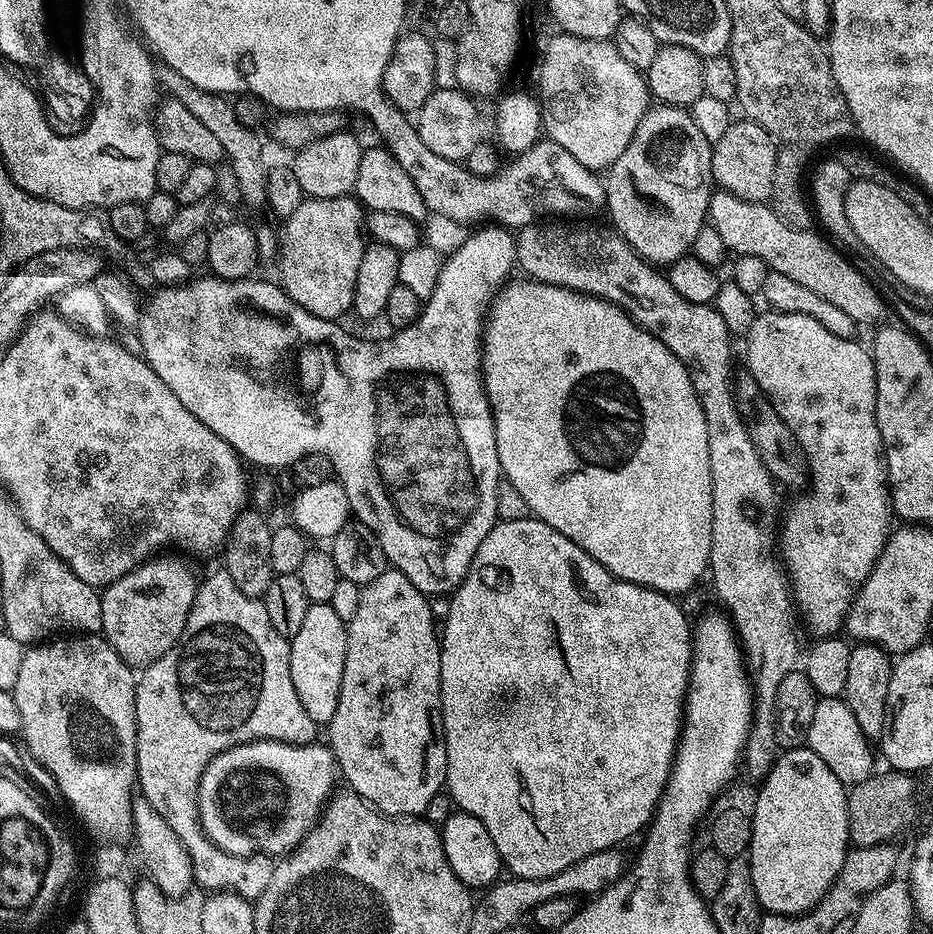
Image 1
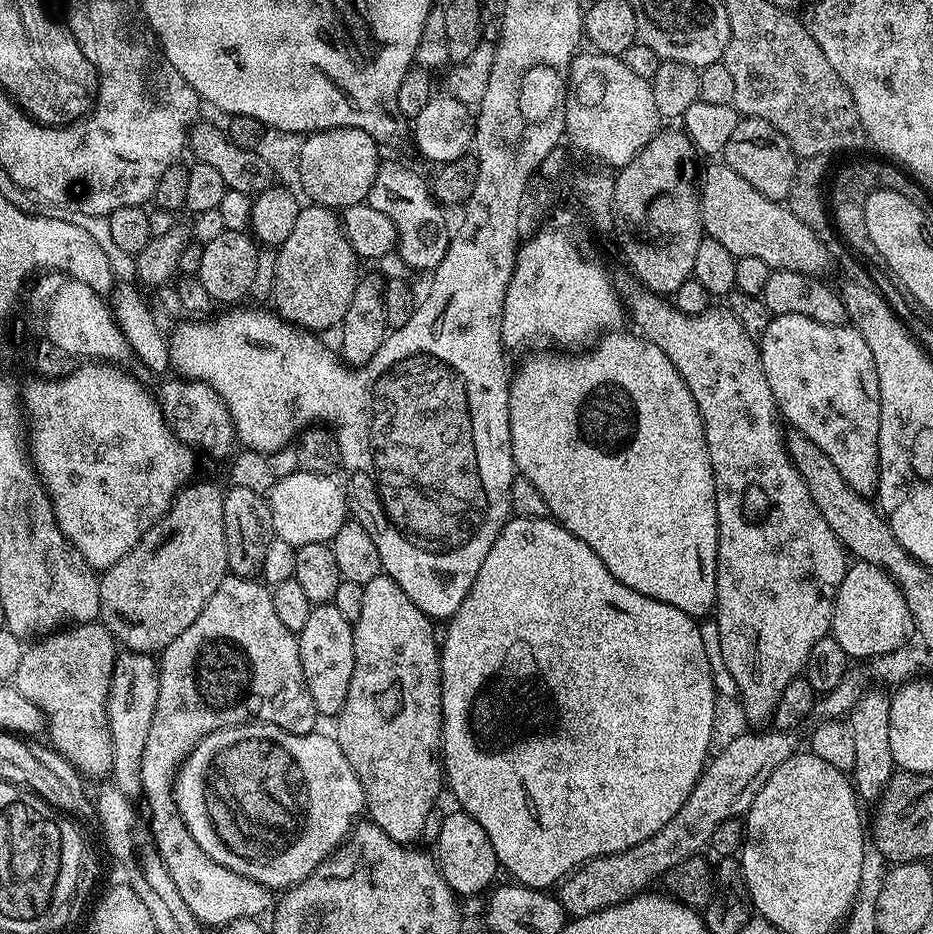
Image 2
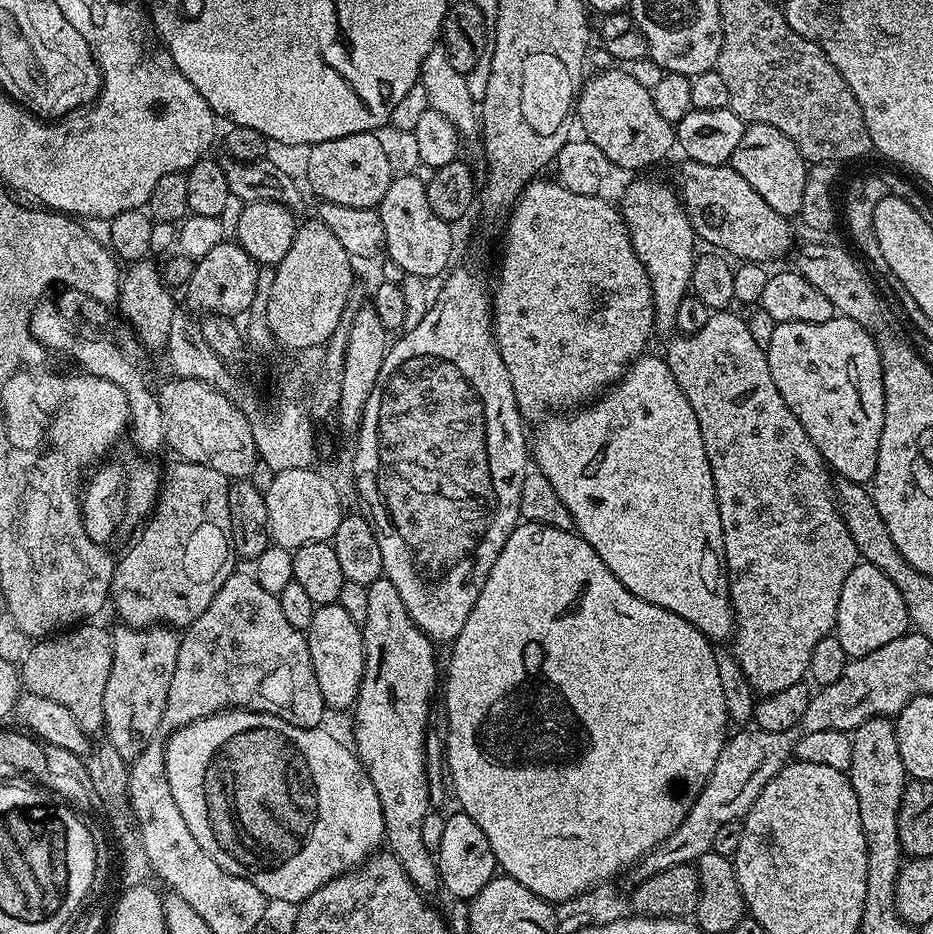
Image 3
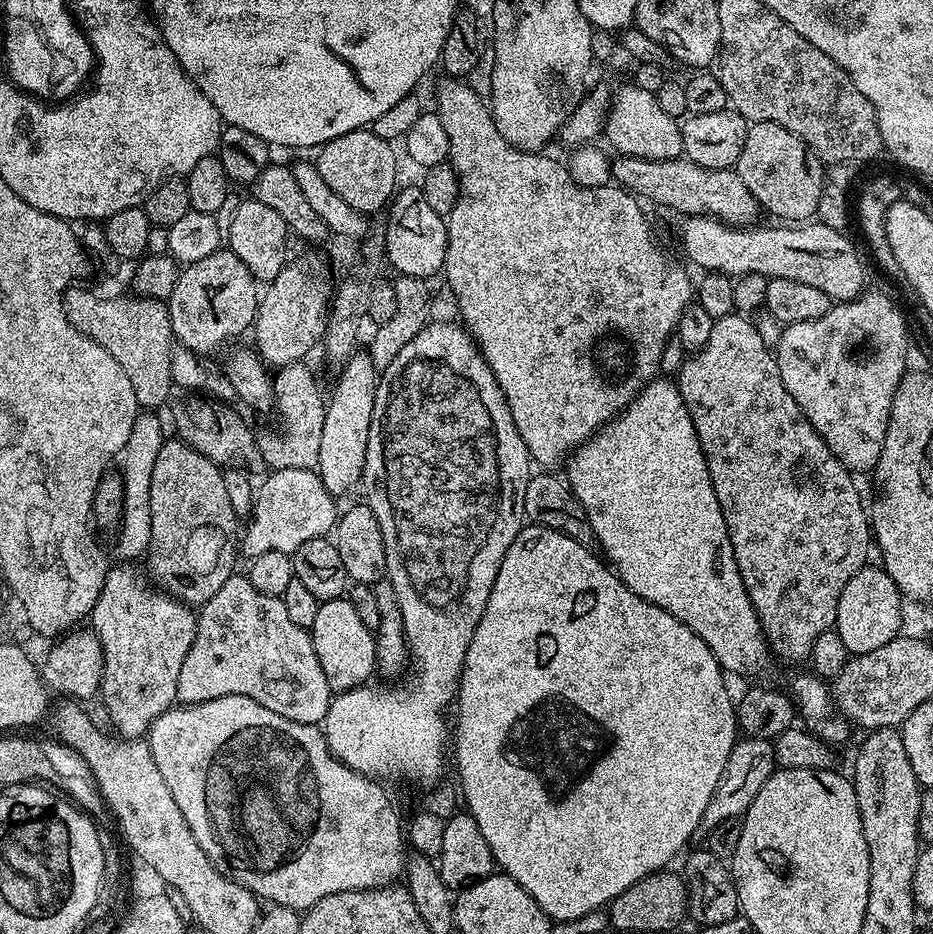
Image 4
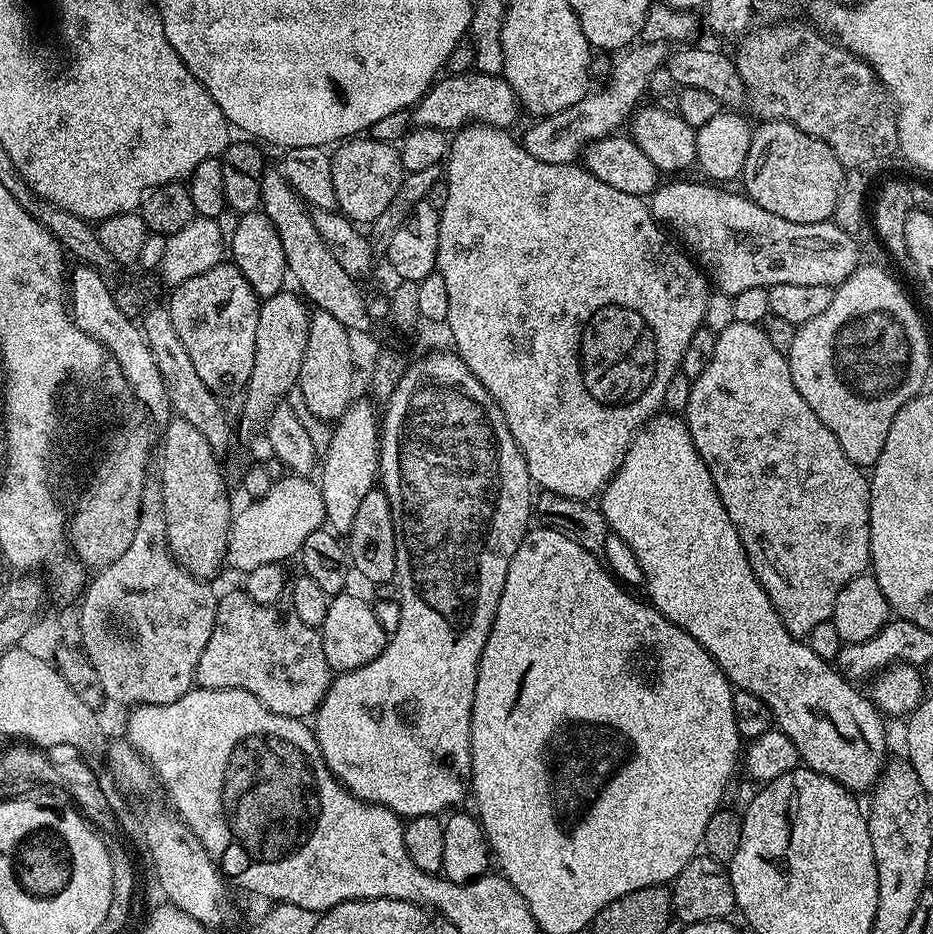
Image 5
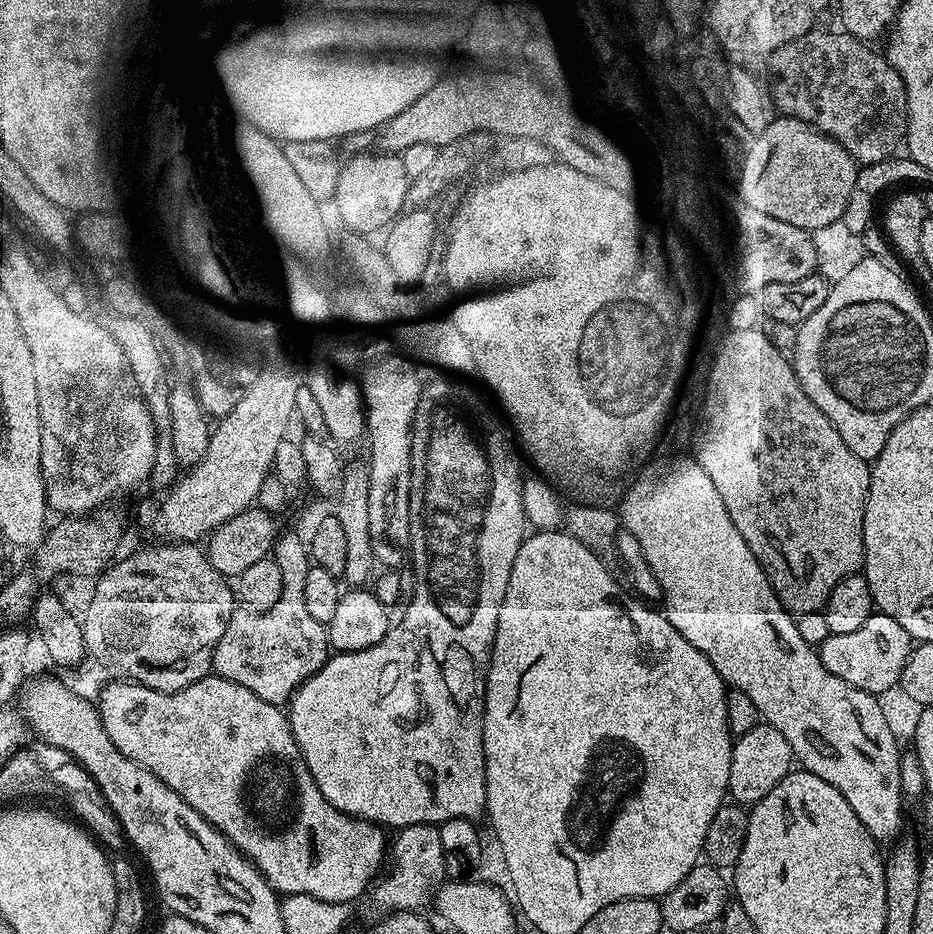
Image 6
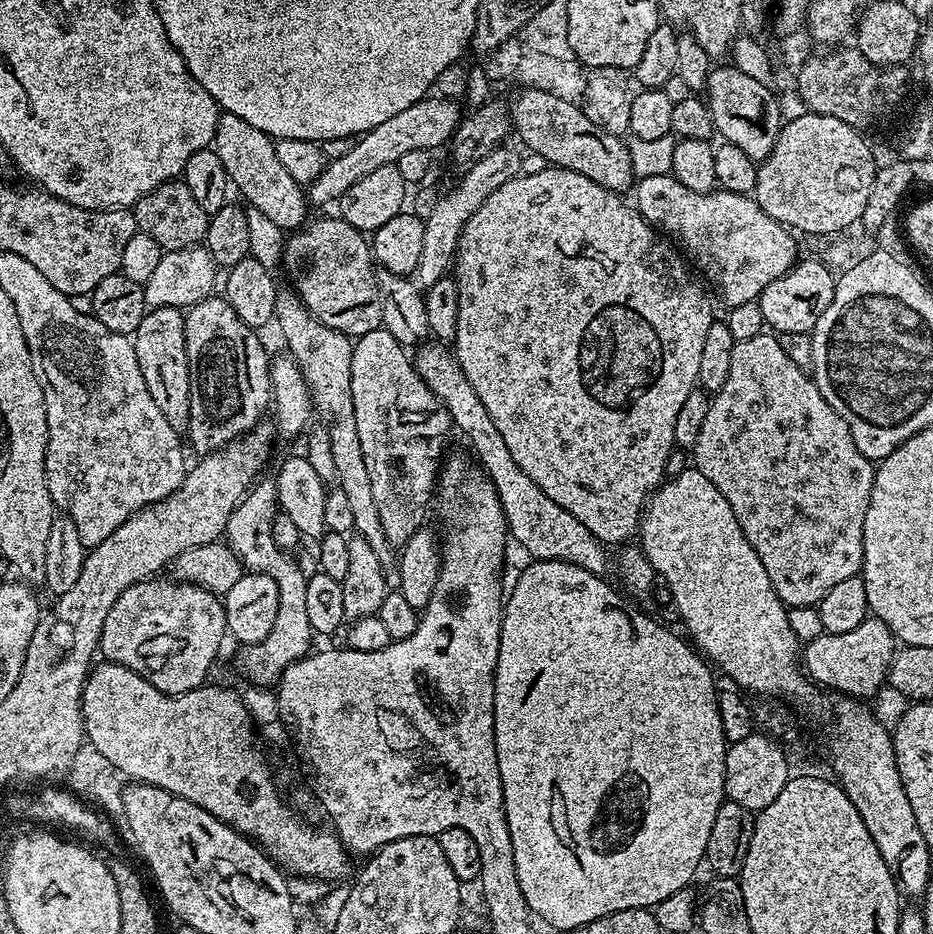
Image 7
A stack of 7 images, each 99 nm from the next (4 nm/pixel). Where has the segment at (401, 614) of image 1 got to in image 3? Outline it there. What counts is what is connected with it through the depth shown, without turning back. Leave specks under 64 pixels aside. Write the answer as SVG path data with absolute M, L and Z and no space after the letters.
M381 578L368 585L368 604L366 613L366 622L362 625L364 633L364 677L360 683L358 690L358 698L354 705L354 713L356 712L356 729L353 730L352 736L356 739L354 743L354 751L360 758L360 763L364 765L368 772L370 782L374 782L374 790L378 790L378 802L382 802L382 818L384 819L384 831L386 833L386 844L393 856L398 858L398 862L406 870L406 874L410 878L410 882L414 882L414 886L420 892L431 894L431 892L440 892L442 885L440 882L440 870L436 866L433 853L426 850L426 846L422 843L422 818L426 818L426 814L430 811L428 804L428 768L424 765L424 735L428 732L428 715L432 712L432 691L437 691L438 680L436 684L436 652L433 641L429 640L422 629L414 622L414 618L410 618L410 614L406 610L406 602L402 602L402 598L398 594L398 589L394 586L394 582L390 582L387 578Z

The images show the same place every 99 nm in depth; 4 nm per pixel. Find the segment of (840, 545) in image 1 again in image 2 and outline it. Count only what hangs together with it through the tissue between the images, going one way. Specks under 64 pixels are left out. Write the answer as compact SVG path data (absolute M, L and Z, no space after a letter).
M782 314L781 316L772 316L769 319L766 330L758 338L758 347L760 349L762 370L766 374L766 382L770 382L770 394L774 394L774 402L779 415L783 419L785 416L792 423L791 427L795 431L800 432L810 442L814 442L814 446L818 446L818 450L822 450L822 454L826 454L826 458L830 458L830 462L834 462L834 466L838 466L838 474L842 474L842 478L846 478L846 482L857 495L865 498L871 497L871 492L873 495L880 483L880 455L878 454L880 391L878 390L878 370L874 370L874 354L870 354L870 346L866 346L866 338L862 338L862 334L858 329L851 326L843 324L826 326L822 322L802 318L802 314Z

